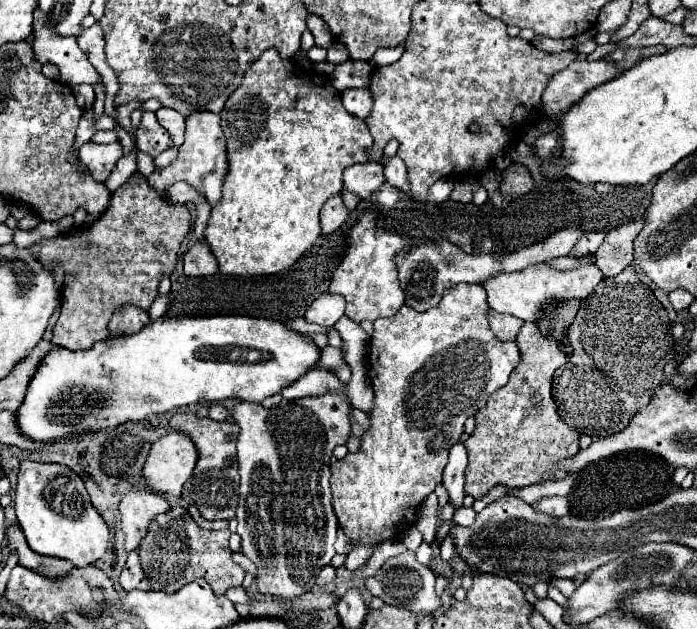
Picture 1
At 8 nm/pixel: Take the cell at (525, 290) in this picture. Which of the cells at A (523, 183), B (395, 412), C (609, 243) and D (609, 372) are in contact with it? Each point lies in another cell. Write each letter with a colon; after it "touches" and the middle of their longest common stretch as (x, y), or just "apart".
A: apart
B: touches (486, 295)
C: touches (599, 269)
D: touches (593, 289)

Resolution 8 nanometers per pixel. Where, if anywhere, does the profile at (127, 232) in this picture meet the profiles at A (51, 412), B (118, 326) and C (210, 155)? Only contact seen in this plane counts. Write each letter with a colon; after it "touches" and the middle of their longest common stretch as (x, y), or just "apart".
A: touches (83, 349)
B: touches (121, 307)
C: touches (153, 187)

